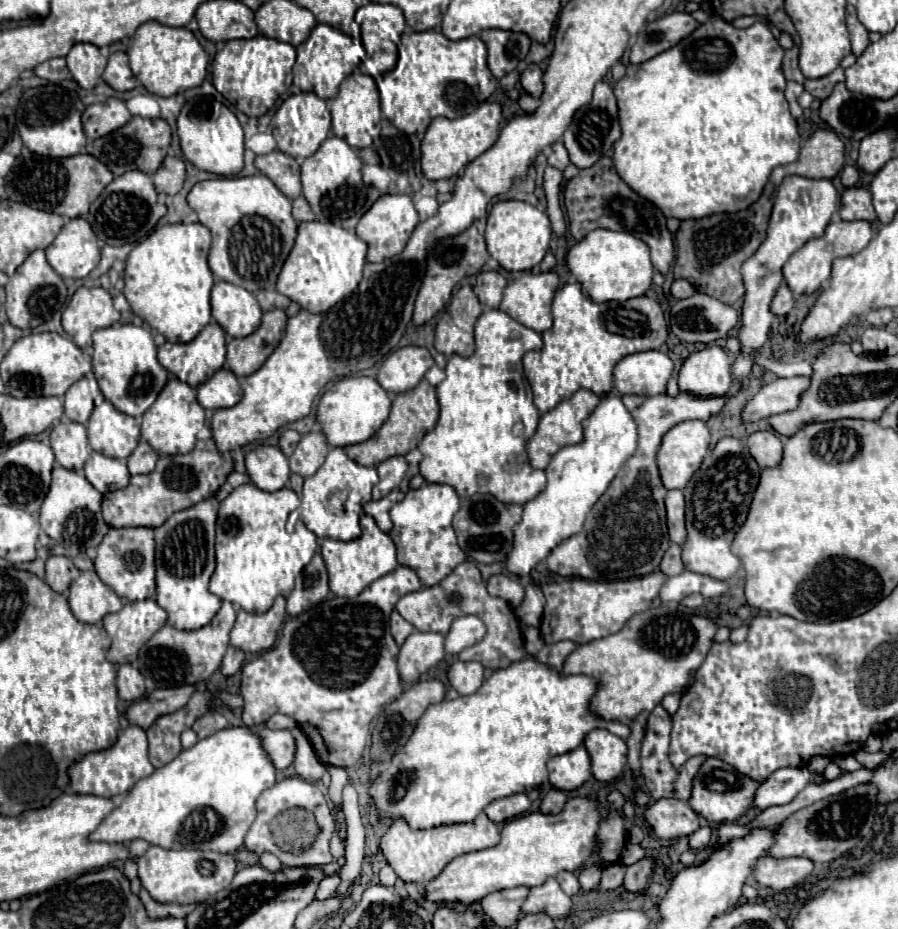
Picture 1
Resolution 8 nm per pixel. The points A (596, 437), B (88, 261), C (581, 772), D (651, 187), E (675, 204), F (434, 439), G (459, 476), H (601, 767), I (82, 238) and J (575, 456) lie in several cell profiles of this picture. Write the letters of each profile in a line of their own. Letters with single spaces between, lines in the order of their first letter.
A J
B I
C
D E
F G
H

